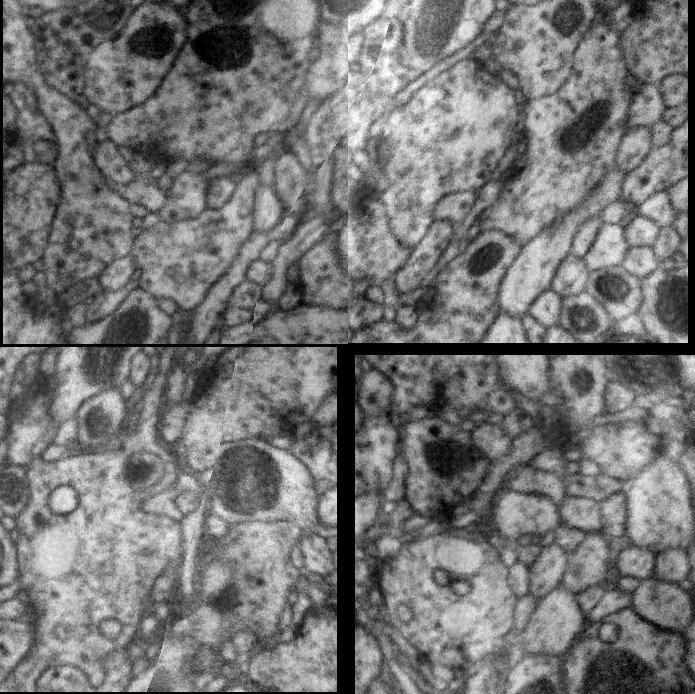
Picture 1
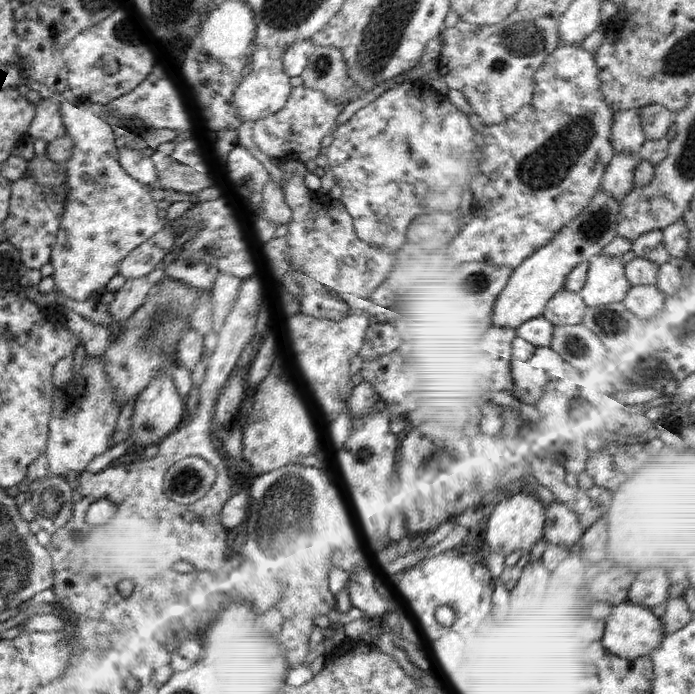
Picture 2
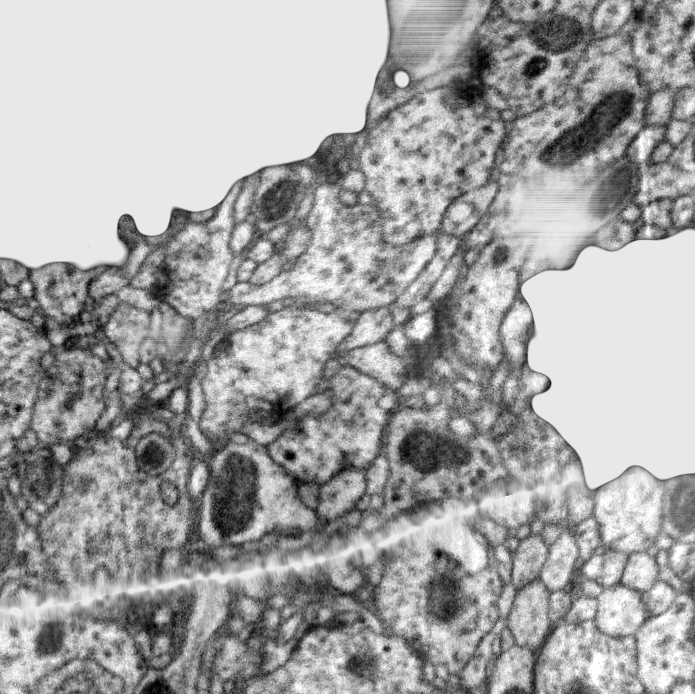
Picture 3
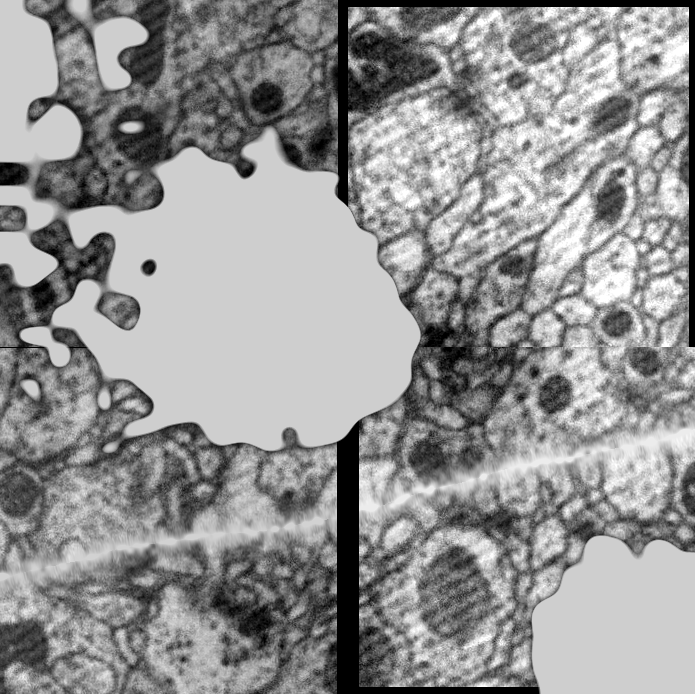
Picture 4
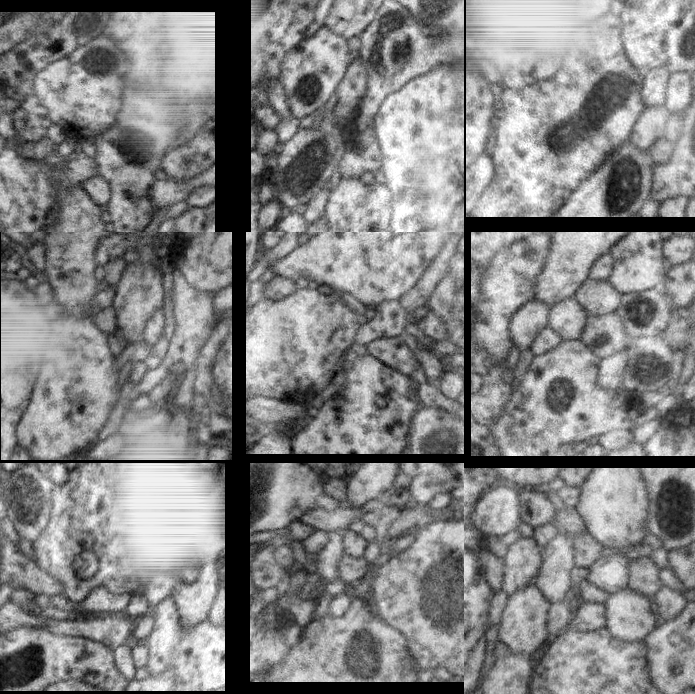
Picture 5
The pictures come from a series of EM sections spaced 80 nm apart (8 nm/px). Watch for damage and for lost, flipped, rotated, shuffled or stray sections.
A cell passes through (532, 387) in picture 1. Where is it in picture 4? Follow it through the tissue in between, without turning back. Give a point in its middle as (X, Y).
(508, 331)

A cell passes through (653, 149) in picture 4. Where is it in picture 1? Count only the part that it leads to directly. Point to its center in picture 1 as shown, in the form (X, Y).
(636, 146)

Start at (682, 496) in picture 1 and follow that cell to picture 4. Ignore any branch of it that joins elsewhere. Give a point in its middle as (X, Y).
(637, 478)

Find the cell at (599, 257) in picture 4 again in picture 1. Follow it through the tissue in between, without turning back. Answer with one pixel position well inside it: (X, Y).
(610, 246)

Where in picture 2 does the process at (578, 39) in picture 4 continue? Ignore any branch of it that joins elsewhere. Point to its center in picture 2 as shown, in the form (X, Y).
(579, 22)

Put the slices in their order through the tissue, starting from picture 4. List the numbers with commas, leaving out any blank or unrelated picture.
4, 5, 3, 2, 1

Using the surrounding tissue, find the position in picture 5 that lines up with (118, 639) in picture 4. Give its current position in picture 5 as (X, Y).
(114, 659)

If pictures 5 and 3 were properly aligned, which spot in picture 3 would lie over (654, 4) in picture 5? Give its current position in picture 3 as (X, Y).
(669, 18)

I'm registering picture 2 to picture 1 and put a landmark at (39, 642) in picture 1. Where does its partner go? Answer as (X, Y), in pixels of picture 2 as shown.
(61, 657)

